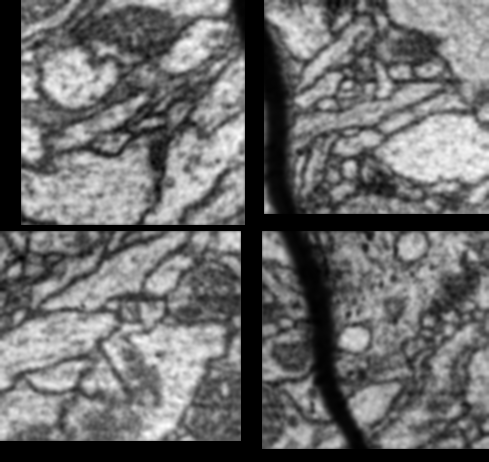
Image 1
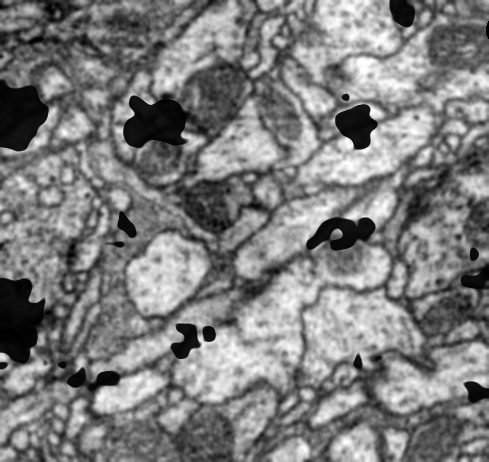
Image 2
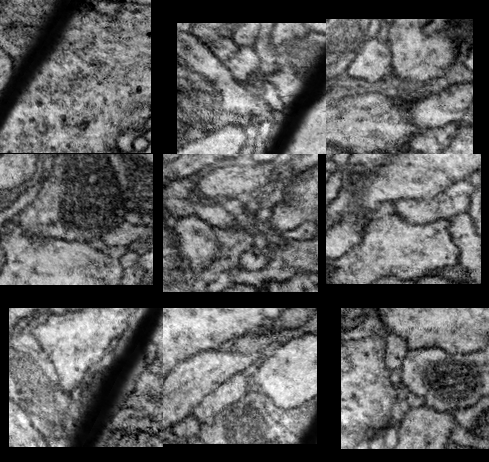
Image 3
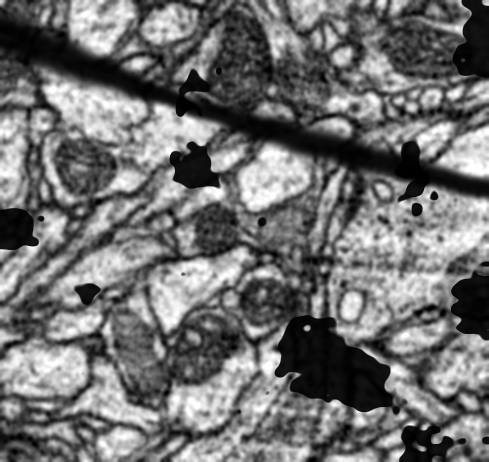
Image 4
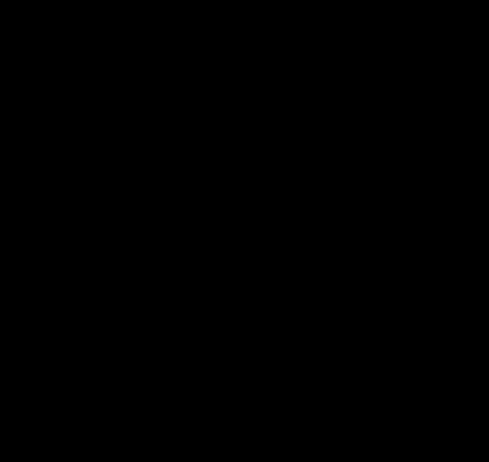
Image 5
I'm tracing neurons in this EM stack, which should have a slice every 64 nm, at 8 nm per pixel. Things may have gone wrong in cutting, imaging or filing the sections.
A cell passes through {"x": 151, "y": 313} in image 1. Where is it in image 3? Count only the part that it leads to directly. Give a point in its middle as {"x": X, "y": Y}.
{"x": 189, "y": 430}

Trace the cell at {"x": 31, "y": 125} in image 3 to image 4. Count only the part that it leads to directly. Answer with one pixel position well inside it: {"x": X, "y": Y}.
{"x": 455, "y": 213}

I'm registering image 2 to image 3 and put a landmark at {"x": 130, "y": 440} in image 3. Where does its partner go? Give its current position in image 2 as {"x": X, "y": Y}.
{"x": 126, "y": 30}

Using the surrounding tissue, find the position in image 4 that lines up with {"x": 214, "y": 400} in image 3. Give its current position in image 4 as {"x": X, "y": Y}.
{"x": 189, "y": 204}

